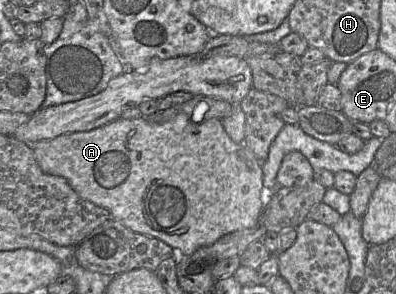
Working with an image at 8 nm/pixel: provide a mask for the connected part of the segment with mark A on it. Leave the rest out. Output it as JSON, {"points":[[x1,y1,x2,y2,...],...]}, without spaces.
{"points":[[179,114,175,119,166,123,156,123,144,116,119,118,90,131,63,134,51,140,42,140,31,146,35,159,44,173,65,178,81,198,107,209,113,220,135,232,159,238,172,248,178,248,185,255,191,255,200,247,212,245,226,234,254,227,264,208,262,162,244,143,235,143,226,133,220,120,216,118,203,123,194,123,187,114]]}

